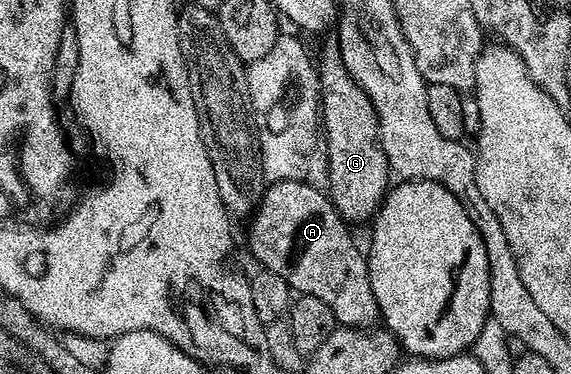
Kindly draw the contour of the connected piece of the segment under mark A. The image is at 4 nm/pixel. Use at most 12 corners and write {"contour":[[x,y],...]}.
{"contour":[[271,182],[246,243],[335,324],[380,316],[367,256],[329,194]]}

